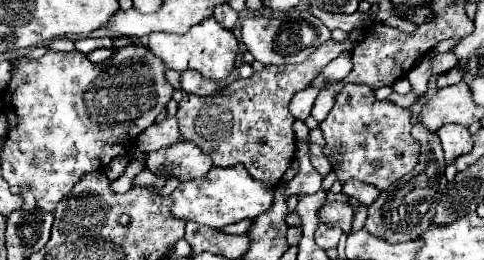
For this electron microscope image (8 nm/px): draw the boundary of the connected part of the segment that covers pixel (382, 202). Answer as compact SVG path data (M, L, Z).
M419 122L413 126L411 136L419 142L419 148L421 148L415 170L407 174L407 178L399 178L399 182L393 182L387 190L381 190L379 198L369 206L369 216L365 222L365 228L371 234L391 244L415 240L423 230L427 230L435 216L439 198L443 196L443 190L447 188L447 178L445 178L447 164L443 158L439 136L425 130Z

